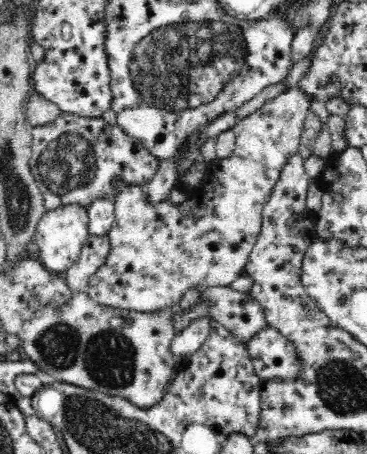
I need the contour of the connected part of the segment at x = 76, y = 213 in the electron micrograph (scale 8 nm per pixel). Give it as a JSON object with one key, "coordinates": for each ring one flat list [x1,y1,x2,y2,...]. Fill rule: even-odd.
{"coordinates":[[64,205,64,208,47,210,40,219,34,243,38,245,36,258,50,272,64,272,78,261,82,246,88,234,88,215,84,208,76,205]]}

